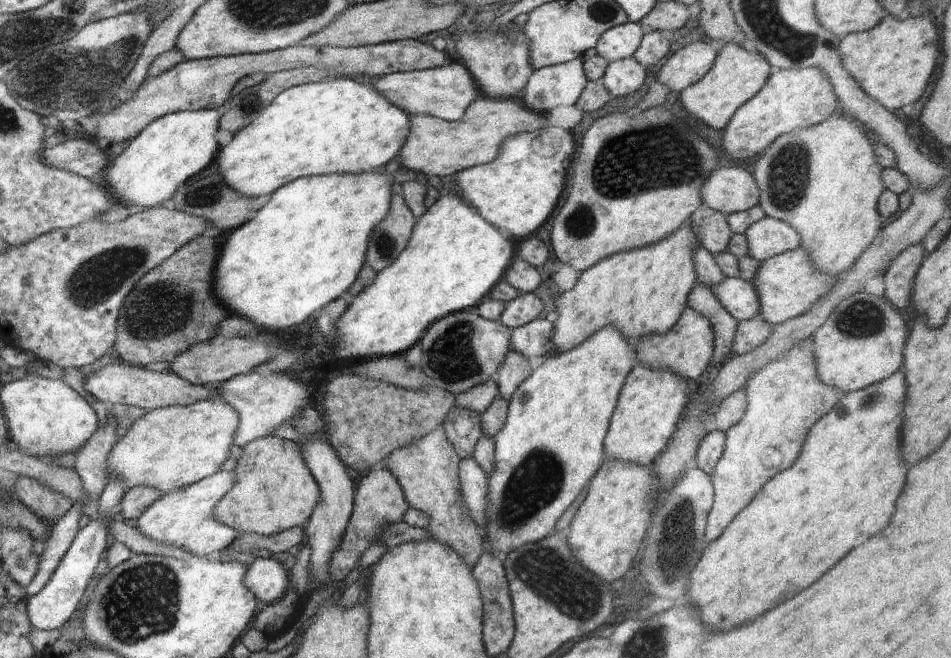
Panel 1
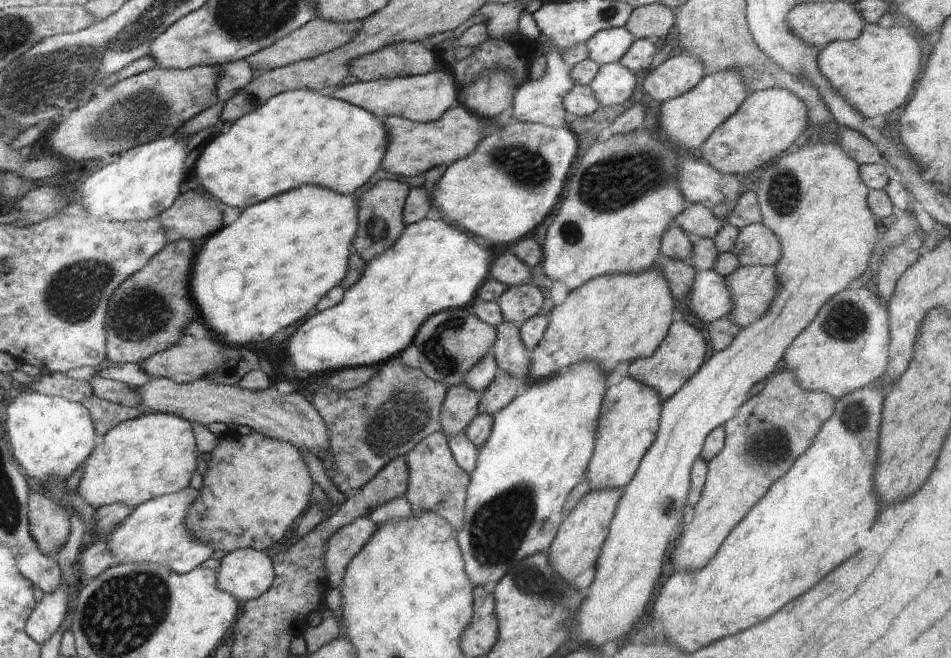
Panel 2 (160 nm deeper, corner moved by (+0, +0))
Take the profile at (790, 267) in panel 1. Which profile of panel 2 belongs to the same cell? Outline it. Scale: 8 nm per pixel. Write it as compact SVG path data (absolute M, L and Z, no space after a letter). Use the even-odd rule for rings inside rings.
M740 266L737 270L733 270L728 276L725 276L723 281L732 296L732 308L727 314L727 318L739 327L745 327L747 324L758 320L771 308L771 302L775 299L777 293L777 280L775 266Z

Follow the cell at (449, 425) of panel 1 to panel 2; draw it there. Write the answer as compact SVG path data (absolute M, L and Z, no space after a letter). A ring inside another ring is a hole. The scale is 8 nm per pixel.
M465 382L451 386L441 406L441 428L446 436L464 433L468 423L479 413L480 393Z

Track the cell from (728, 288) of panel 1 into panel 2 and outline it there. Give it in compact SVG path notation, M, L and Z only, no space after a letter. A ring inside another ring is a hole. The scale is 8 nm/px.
M714 270L697 271L687 294L687 301L681 303L674 299L673 310L677 317L687 307L696 319L704 323L727 318L732 308L732 296L723 278Z

